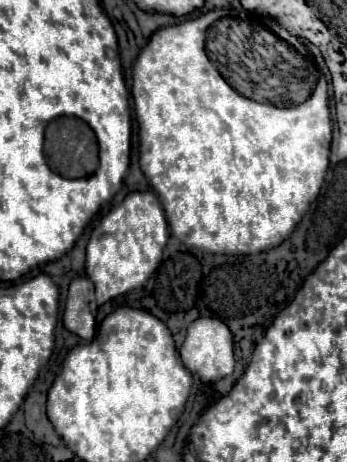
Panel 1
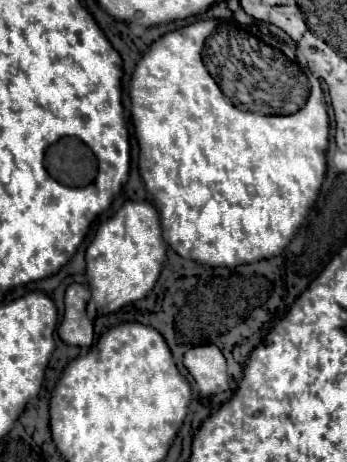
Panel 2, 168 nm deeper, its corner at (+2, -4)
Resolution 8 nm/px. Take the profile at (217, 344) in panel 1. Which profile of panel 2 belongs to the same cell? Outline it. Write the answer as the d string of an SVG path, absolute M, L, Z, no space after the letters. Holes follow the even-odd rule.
M217 346L191 348L183 358L185 368L195 378L203 396L213 396L229 390L227 364Z

